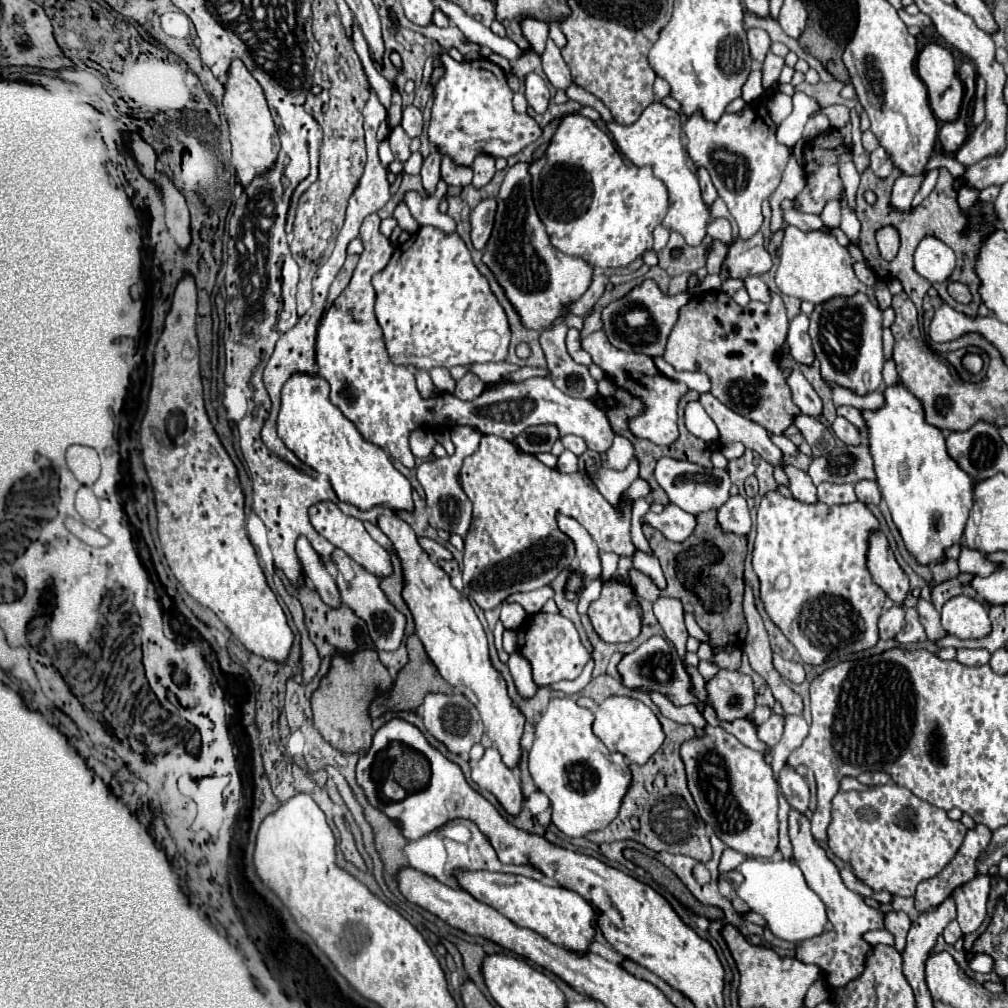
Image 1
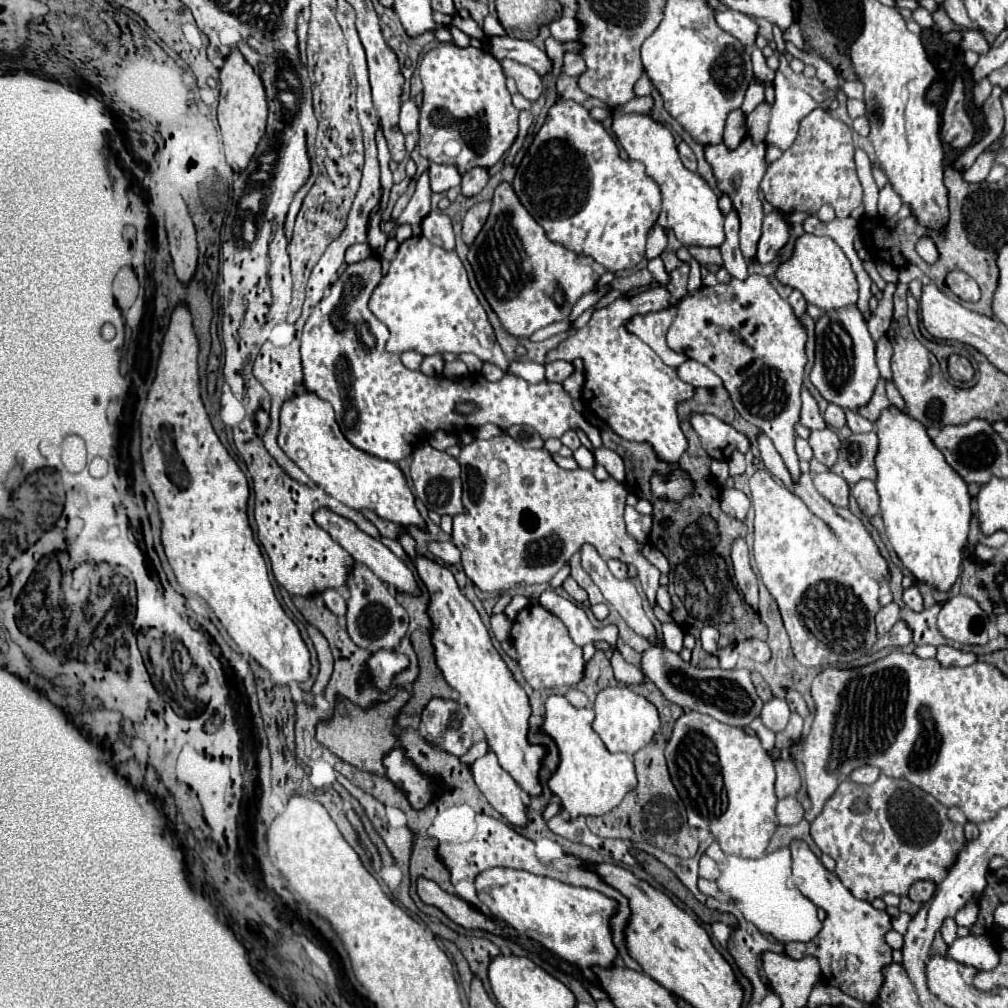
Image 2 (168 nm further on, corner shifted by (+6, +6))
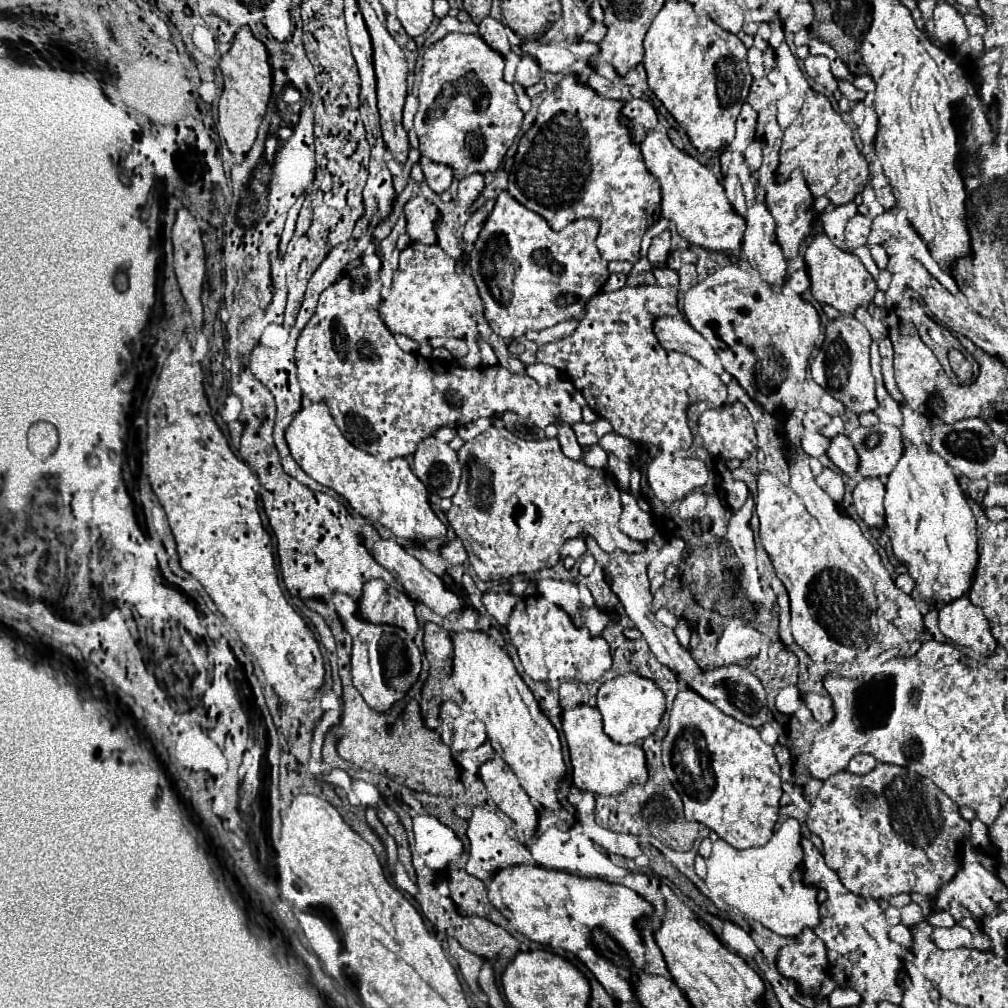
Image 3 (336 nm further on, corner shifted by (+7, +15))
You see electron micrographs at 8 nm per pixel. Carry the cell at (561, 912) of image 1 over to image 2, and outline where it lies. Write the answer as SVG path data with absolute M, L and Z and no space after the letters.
M504 868L480 872L476 878L476 890L478 898L518 934L538 942L546 950L576 966L582 972L588 992L594 996L594 1000L608 1000L608 994L596 984L592 966L612 968L618 956L618 948L610 932L610 918L618 908L616 900L604 896L598 890L576 888L554 878Z

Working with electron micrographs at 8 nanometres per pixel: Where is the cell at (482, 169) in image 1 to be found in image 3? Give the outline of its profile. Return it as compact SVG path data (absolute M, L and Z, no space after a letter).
M471 173L467 177L461 177L459 179L459 193L457 193L457 199L461 203L469 203L471 199L477 197L477 193L483 189L485 185L485 179L481 173Z

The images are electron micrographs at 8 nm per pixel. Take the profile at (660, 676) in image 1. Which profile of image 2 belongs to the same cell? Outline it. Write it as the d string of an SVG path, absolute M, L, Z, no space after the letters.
M648 648L642 654L642 672L660 688L660 692L674 704L690 708L700 714L708 714L718 722L748 728L750 722L760 716L762 700L750 680L750 670L722 670L722 668L694 668L678 654L666 648Z

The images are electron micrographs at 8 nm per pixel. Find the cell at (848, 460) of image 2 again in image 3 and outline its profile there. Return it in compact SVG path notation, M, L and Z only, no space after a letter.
M877 423L873 427L855 427L851 431L851 443L859 457L857 473L865 477L887 477L903 451L899 429L885 423Z

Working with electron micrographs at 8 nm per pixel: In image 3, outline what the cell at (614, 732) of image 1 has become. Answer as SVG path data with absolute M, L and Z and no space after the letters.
M625 673L601 683L597 693L597 709L603 715L603 731L611 741L637 743L657 729L665 713L665 697L651 679L635 673Z

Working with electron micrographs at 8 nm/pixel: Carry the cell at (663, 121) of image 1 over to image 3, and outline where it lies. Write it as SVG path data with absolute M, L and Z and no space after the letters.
M659 127L647 131L639 143L645 167L659 181L661 187L661 211L667 219L671 219L679 233L693 241L695 245L715 249L721 253L737 253L743 237L743 217L739 217L727 197L723 183L715 177L715 173L701 165L695 157L677 149L669 135Z

